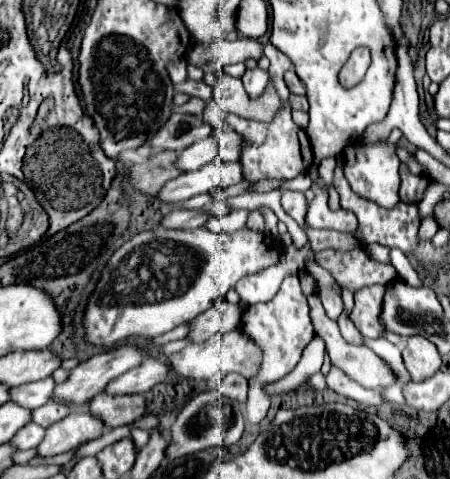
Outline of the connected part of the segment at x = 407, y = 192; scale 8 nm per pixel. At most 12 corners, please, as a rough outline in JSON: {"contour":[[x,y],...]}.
{"contour":[[400,176],[400,200],[422,200],[428,178]]}

